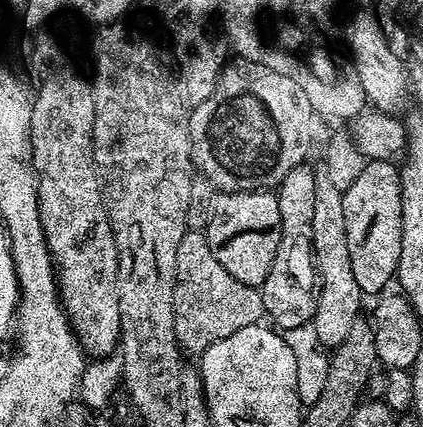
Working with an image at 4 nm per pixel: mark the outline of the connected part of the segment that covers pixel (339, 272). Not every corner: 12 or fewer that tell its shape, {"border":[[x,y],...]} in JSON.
{"border":[[316,172],[313,328],[336,349],[359,322],[343,193]]}

